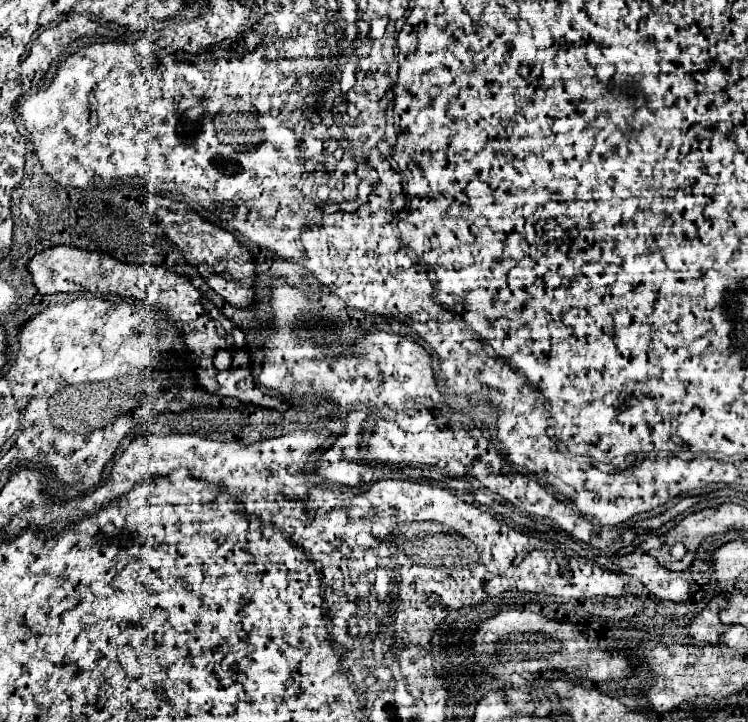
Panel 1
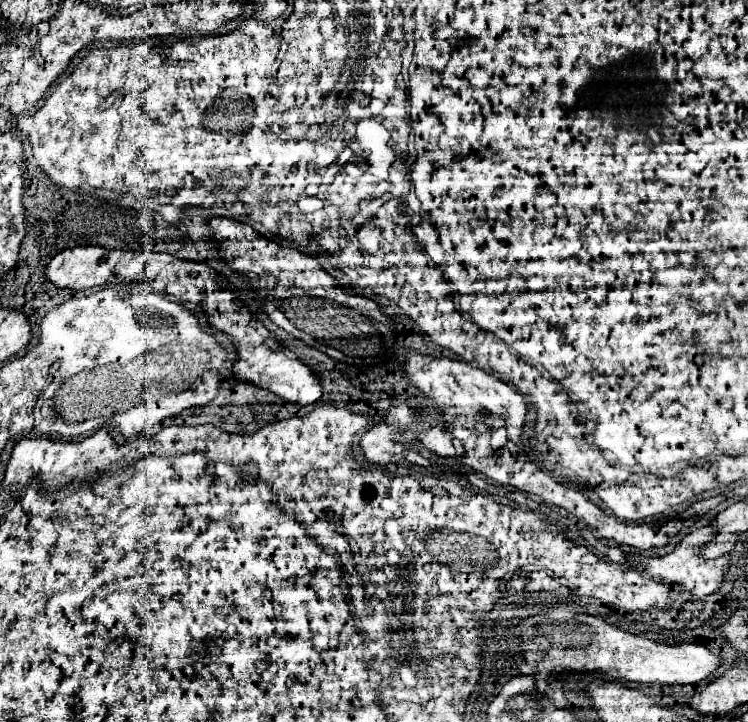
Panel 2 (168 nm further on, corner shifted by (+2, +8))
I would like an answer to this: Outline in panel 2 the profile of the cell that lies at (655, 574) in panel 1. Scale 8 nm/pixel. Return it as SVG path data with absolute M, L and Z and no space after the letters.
M710 526L698 528L698 530L690 532L690 534L686 534L682 538L682 542L666 556L650 556L650 558L640 556L640 568L650 572L650 576L656 578L656 580L676 582L676 586L686 588L696 598L704 598L704 596L712 594L712 592L718 590L720 582L724 580L724 572L726 572L726 566L728 566L728 556L716 558L716 560L704 560L704 558L698 556L698 546L702 546L706 540L710 540L712 532L714 532L714 528L710 528Z

